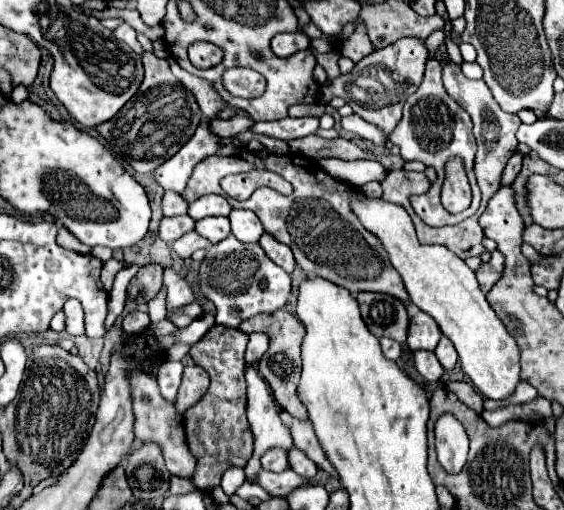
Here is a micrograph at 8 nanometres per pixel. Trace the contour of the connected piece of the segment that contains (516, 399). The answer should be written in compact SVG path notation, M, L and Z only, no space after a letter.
M520 381L518 383L518 387L516 387L516 393L514 393L514 397L510 399L506 399L508 403L500 403L500 407L508 407L508 405L514 405L514 403L526 403L526 401L532 401L532 399L536 399L538 397L538 391L534 391L534 387L530 385L530 383L524 383L524 381Z

